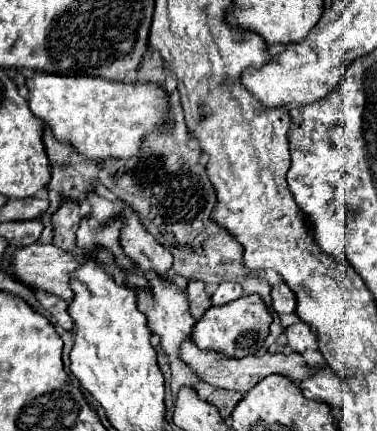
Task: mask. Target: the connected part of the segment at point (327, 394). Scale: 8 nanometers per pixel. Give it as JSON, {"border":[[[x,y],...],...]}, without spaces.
{"border":[[[322,367],[314,377],[300,383],[304,397],[328,403],[330,407],[338,407],[342,387],[344,381],[334,371],[330,371],[330,367]]]}

